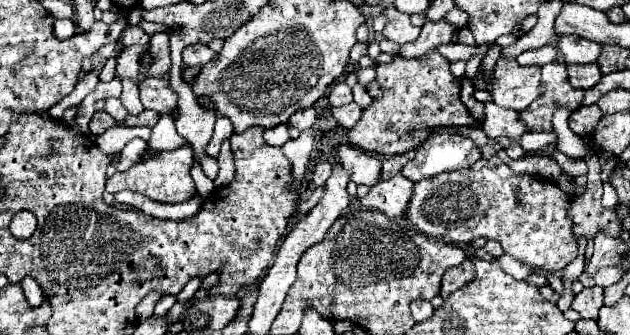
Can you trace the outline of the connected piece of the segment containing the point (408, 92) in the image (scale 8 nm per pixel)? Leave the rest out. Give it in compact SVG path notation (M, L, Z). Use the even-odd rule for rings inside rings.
M431 51L431 55L425 55L423 59L405 59L397 55L391 63L377 65L375 71L377 71L375 81L367 85L367 93L373 97L373 103L367 109L363 109L361 121L353 127L353 131L349 129L347 141L351 145L357 145L363 151L375 151L389 157L419 147L419 143L423 143L423 139L427 139L433 133L433 129L461 127L461 125L479 127L479 121L471 117L467 107L459 99L461 79L449 71L449 61L441 57L437 51Z

